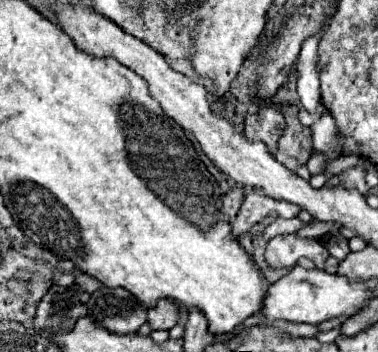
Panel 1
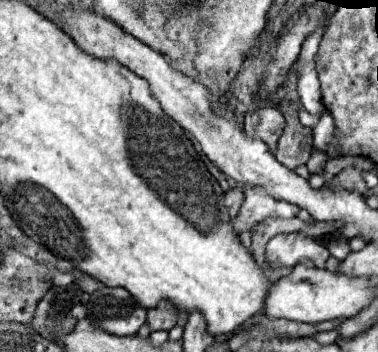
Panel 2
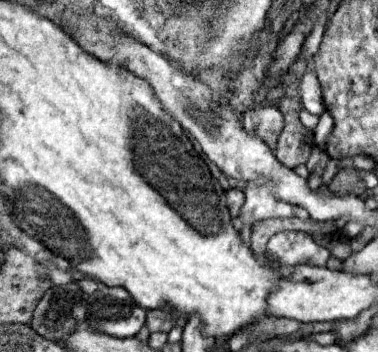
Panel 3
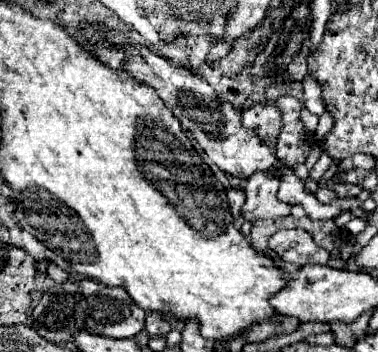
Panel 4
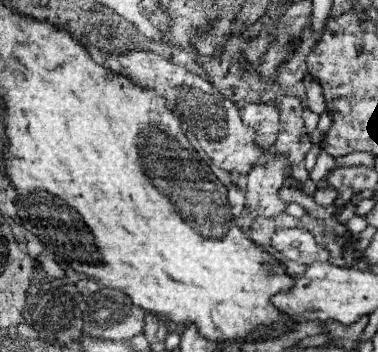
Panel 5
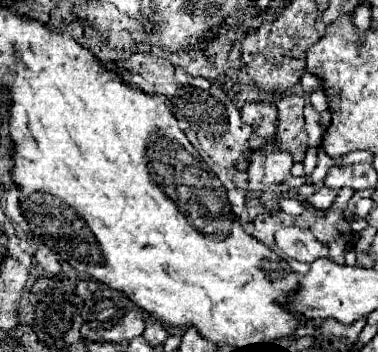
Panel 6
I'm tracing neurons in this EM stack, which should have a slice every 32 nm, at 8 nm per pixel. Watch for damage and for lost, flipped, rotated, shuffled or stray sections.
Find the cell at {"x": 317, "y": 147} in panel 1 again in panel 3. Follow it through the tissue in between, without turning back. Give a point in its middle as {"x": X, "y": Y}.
{"x": 324, "y": 129}

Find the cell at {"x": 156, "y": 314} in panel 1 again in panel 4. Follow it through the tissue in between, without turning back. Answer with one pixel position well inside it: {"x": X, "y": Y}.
{"x": 156, "y": 323}

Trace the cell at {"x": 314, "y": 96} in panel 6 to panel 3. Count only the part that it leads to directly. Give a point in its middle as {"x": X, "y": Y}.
{"x": 310, "y": 88}

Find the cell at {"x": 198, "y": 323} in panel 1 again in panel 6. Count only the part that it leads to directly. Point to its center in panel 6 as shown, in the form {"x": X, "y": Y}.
{"x": 194, "y": 349}

